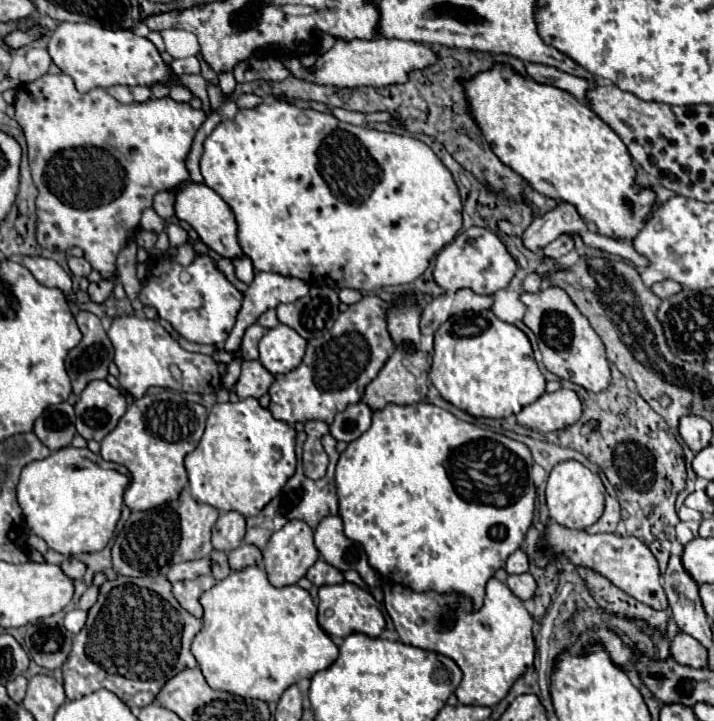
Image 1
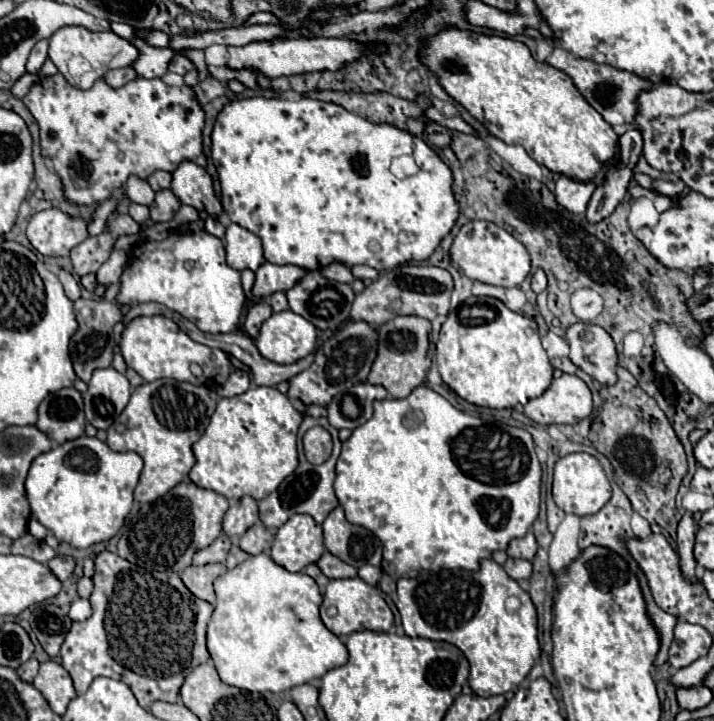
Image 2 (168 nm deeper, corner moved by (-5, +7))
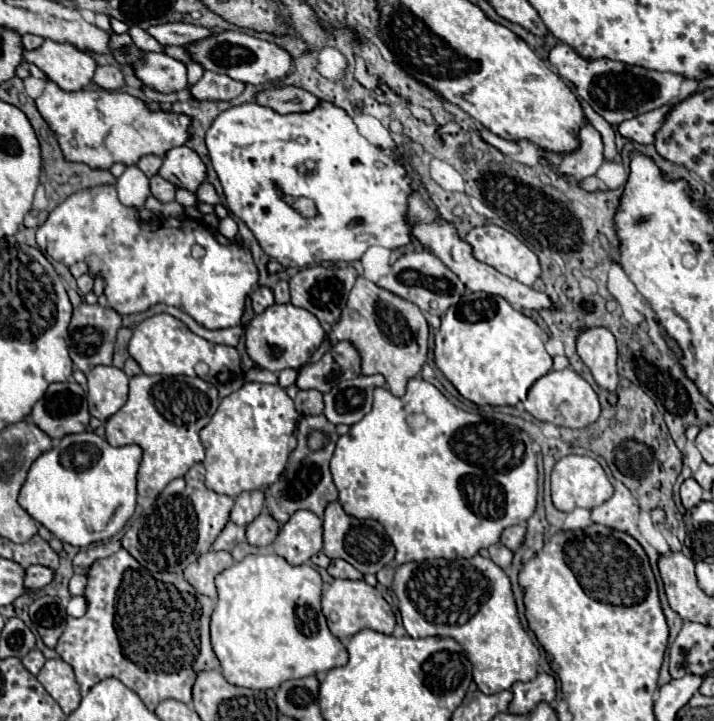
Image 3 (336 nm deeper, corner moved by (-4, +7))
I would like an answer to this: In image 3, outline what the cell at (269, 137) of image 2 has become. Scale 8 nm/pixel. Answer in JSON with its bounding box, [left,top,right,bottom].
[206,102,414,268]

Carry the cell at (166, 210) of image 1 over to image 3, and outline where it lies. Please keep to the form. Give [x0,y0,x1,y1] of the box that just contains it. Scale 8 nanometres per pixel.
[138,156,162,178]

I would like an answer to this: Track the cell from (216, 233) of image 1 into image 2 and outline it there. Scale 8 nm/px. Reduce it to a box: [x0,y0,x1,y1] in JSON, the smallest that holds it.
[171,160,223,218]

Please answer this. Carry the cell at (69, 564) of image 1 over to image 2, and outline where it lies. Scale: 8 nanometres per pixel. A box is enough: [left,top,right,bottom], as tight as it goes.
[47,556,75,582]

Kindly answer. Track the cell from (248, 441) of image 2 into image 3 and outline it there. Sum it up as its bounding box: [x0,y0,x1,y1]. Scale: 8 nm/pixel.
[200,382,300,498]

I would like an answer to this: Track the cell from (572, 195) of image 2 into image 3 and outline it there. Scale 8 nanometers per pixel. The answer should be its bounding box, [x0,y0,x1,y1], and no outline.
[560,124,604,186]

